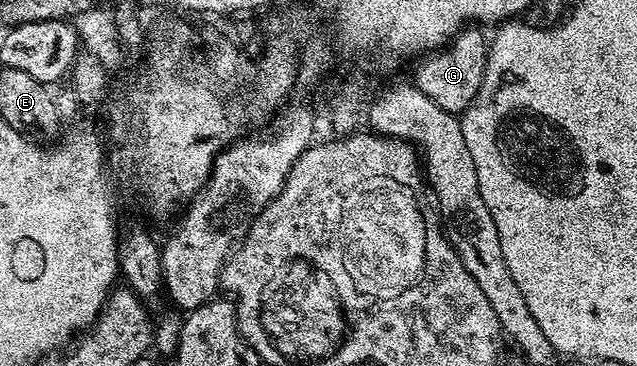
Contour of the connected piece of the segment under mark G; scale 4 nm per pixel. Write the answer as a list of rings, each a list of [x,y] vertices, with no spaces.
[[[464,28],[451,39],[445,46],[432,50],[420,57],[414,63],[415,78],[413,84],[433,104],[438,104],[440,108],[445,108],[445,112],[459,116],[470,106],[477,96],[477,92],[483,83],[485,68],[487,67],[487,51],[489,49],[488,39],[483,39],[483,34],[479,28]]]

